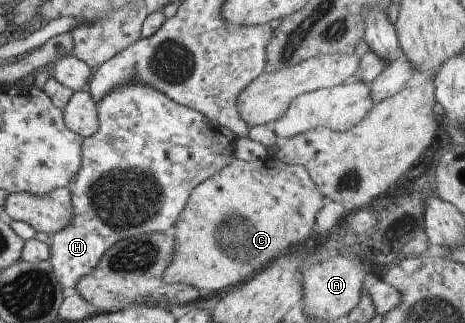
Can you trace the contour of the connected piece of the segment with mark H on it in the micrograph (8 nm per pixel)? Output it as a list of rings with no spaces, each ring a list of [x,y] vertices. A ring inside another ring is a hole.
[[[128,81],[110,89],[95,103],[95,109],[96,132],[83,139],[78,170],[65,186],[72,207],[69,223],[55,232],[49,242],[48,259],[66,293],[76,286],[79,278],[92,271],[106,249],[119,240],[150,233],[170,234],[190,191],[235,159],[235,146],[240,138],[142,81]]]

